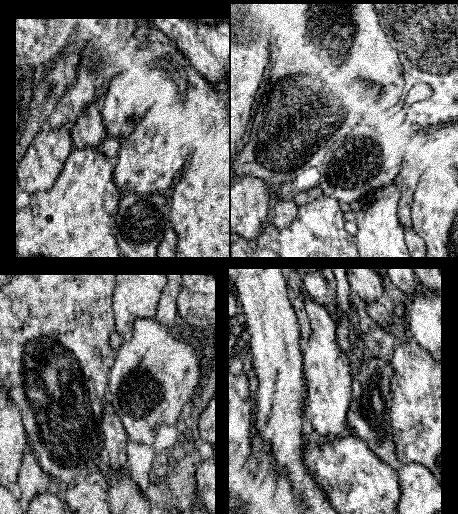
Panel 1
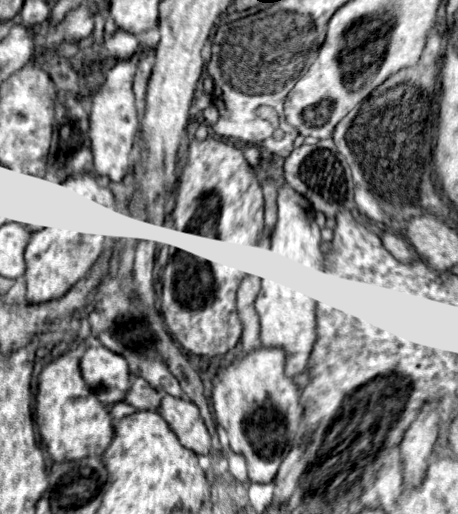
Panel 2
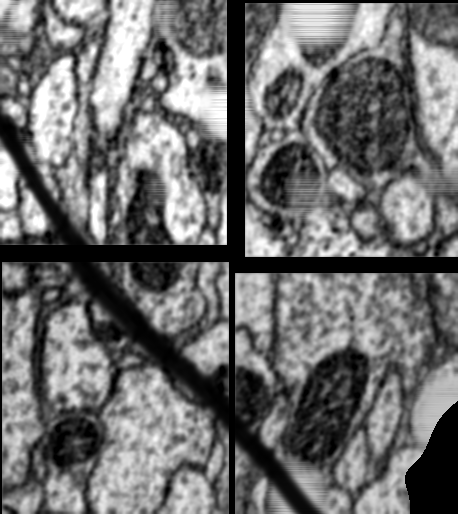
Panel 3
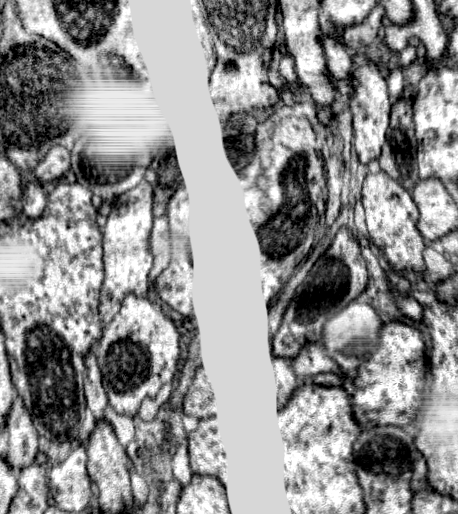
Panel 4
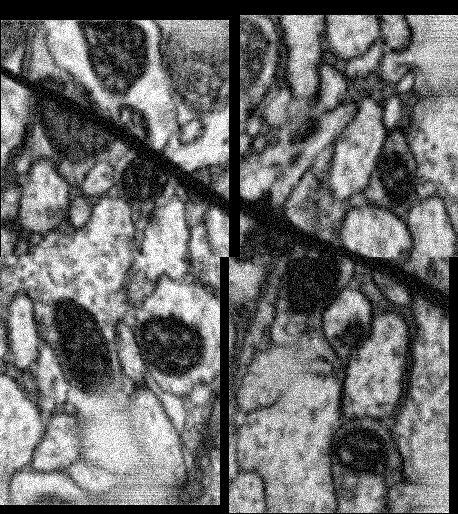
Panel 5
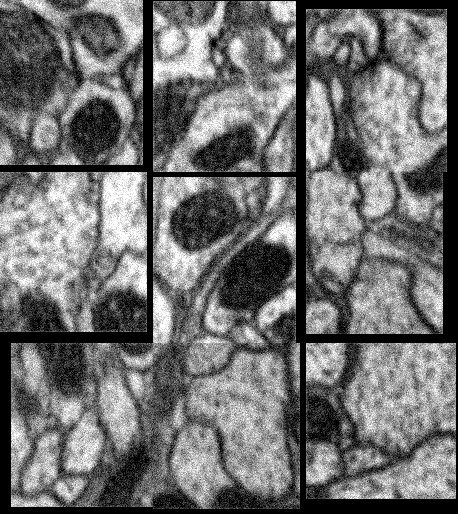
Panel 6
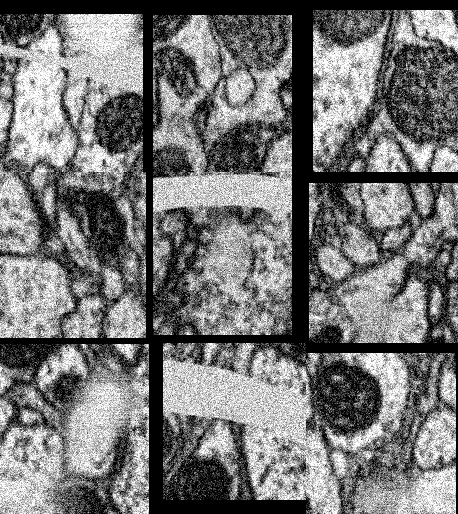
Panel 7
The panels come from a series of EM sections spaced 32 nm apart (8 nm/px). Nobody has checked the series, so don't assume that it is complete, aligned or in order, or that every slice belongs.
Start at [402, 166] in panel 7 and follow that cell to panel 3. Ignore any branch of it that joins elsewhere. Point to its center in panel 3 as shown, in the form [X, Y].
[405, 205]

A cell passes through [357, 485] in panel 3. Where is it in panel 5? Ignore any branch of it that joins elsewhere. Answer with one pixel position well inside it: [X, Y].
[50, 376]

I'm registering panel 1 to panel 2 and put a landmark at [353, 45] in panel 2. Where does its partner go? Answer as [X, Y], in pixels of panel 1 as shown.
[343, 21]

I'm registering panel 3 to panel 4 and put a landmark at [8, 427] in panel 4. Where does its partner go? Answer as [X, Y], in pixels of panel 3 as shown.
[366, 449]

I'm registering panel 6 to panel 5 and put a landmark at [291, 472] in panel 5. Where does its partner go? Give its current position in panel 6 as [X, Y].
[248, 436]

